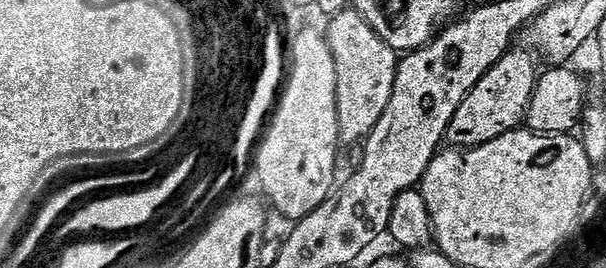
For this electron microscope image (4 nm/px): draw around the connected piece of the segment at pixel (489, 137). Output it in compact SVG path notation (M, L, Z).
M509 50L481 78L478 86L474 86L474 90L466 94L466 102L458 106L458 114L454 114L454 122L450 122L448 127L446 140L449 145L457 148L477 148L486 142L494 142L494 138L502 138L502 134L517 131L525 123L538 79L537 57L528 50L516 51Z

